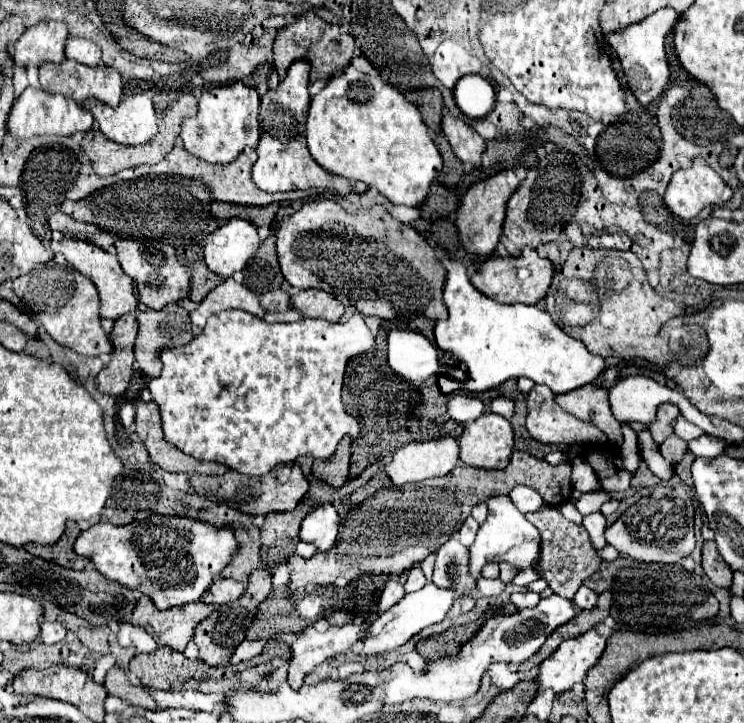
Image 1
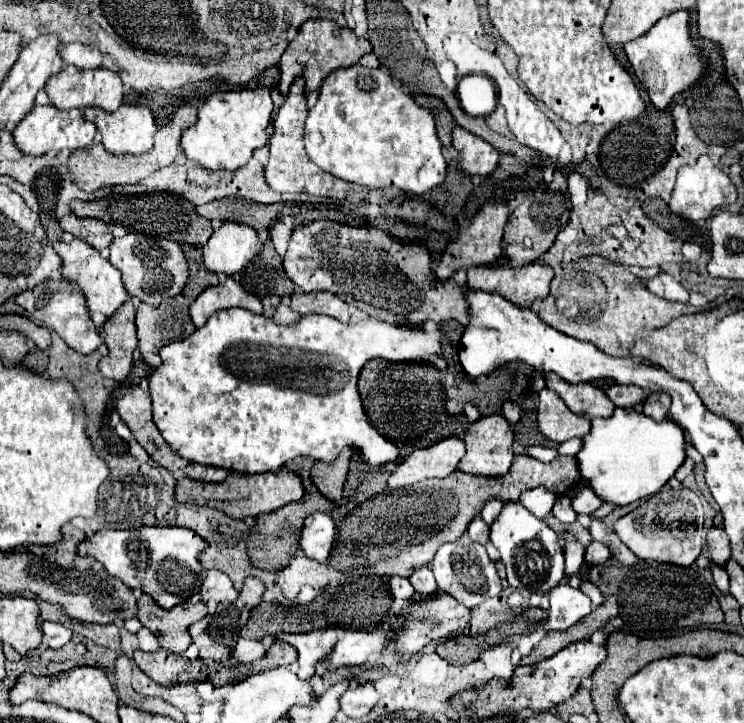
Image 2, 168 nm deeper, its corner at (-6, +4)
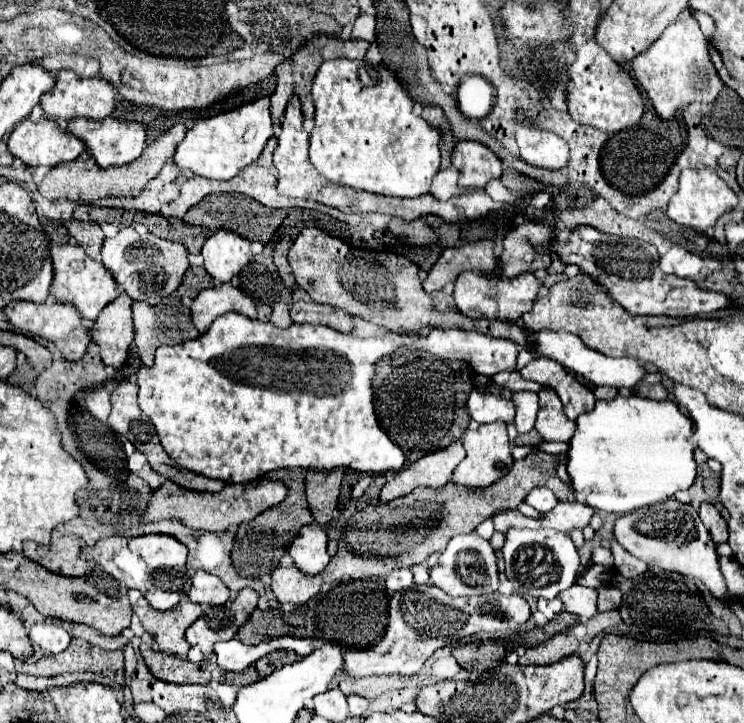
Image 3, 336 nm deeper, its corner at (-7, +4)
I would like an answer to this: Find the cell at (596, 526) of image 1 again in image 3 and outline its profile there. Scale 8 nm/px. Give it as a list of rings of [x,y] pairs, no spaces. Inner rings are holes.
[[[615,539],[611,541],[611,553],[615,557],[615,569],[623,575],[623,577],[637,577],[637,575],[643,575],[649,565],[643,563],[641,559],[633,557],[629,551],[625,551]]]

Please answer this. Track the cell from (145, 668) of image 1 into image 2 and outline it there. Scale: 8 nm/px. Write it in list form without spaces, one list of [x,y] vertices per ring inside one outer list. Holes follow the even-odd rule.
[[[136,649],[134,661],[150,679],[154,679],[160,685],[174,683],[176,675],[182,671],[180,657],[174,653],[168,653],[164,649],[160,649],[156,653],[146,653],[146,651]]]

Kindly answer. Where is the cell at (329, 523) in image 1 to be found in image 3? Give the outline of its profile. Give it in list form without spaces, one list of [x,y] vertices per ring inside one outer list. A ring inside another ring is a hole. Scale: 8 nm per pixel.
[[[311,523],[301,527],[295,541],[289,547],[289,555],[293,557],[295,565],[307,573],[317,575],[321,573],[329,563],[331,555],[327,551],[327,531],[319,523]]]

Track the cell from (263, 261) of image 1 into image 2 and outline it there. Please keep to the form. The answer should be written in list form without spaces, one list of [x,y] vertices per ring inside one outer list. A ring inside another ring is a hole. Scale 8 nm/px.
[[[272,241],[264,243],[262,253],[258,255],[260,265],[264,267],[262,273],[246,273],[242,277],[242,285],[248,289],[248,293],[256,297],[266,297],[266,295],[292,295],[294,293],[294,283],[288,279],[282,267],[280,255],[274,251]]]

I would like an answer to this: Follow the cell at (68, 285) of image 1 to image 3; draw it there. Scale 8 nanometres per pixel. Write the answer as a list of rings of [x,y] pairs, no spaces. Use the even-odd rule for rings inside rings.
[[[15,301],[15,303],[9,303],[5,307],[5,313],[7,313],[9,321],[13,323],[13,329],[25,331],[29,335],[35,335],[35,337],[43,337],[43,339],[53,341],[59,347],[59,351],[67,359],[71,359],[71,361],[77,361],[77,359],[81,359],[87,353],[87,347],[91,343],[91,335],[81,325],[79,311],[75,311],[75,307],[71,307],[69,303],[59,303],[59,301],[53,301],[53,303]]]

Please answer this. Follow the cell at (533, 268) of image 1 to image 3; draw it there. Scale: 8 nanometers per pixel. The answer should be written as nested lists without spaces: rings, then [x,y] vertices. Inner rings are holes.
[[[463,271],[455,281],[455,303],[457,309],[469,317],[489,317],[489,319],[511,319],[517,321],[523,313],[531,311],[533,301],[543,287],[543,281],[537,279],[533,273],[523,273],[519,277],[501,277],[501,275],[485,275],[475,271]]]

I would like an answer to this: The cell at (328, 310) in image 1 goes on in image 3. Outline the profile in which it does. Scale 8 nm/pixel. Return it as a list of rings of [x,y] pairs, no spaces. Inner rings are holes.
[[[297,301],[291,305],[291,319],[295,323],[315,323],[315,325],[329,325],[341,333],[353,331],[353,319],[347,311],[335,309],[331,305],[315,303],[315,301]]]

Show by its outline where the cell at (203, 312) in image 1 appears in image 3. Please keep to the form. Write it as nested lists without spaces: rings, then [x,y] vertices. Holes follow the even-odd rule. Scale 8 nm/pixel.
[[[217,283],[211,289],[203,289],[191,305],[191,319],[199,333],[205,333],[211,321],[227,311],[235,311],[251,319],[257,319],[257,307],[253,299],[249,299],[240,287],[231,283]]]

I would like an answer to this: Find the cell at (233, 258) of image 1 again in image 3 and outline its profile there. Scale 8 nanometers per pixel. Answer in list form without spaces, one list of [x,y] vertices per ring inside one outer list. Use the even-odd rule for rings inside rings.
[[[215,231],[203,245],[205,271],[219,283],[231,281],[251,261],[251,241],[231,231]]]

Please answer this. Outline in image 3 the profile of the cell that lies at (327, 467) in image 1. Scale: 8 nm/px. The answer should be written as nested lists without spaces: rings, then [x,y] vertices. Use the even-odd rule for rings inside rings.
[[[309,469],[307,479],[305,479],[305,491],[307,491],[307,501],[309,501],[315,521],[327,523],[333,517],[333,511],[335,511],[337,499],[339,499],[343,473],[345,473],[345,469],[325,471],[325,473],[321,473],[323,485],[315,485],[315,469]]]

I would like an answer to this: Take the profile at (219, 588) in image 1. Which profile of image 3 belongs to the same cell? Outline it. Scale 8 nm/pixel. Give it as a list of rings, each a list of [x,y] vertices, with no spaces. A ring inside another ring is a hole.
[[[197,571],[191,579],[189,599],[195,603],[209,603],[209,605],[223,605],[229,601],[229,589],[225,583],[207,571]]]

